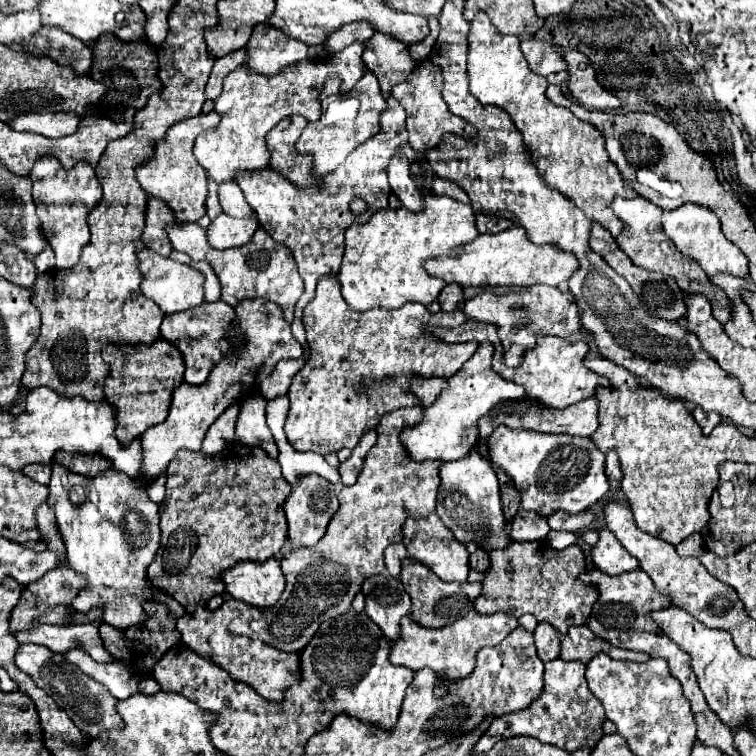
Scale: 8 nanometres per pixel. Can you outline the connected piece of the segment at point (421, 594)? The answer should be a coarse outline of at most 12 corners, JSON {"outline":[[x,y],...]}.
{"outline":[[413,559],[401,583],[411,619],[425,629],[455,623],[481,583],[445,583]]}

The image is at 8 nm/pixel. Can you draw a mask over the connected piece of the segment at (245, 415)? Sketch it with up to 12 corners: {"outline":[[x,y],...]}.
{"outline":[[267,401],[241,403],[235,439],[277,459],[277,443],[265,423]]}

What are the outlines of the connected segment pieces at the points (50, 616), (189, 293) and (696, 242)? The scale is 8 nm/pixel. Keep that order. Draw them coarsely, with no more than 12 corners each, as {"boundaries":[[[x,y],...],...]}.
{"boundaries":[[[71,567],[25,587],[11,633],[35,623],[69,623],[85,579]],[[147,247],[141,291],[165,315],[197,307],[203,275]],[[687,203],[663,211],[675,247],[711,277],[747,277],[747,257],[719,219]]]}

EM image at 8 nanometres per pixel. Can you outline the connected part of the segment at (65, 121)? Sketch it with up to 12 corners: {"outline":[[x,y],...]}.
{"outline":[[75,113],[19,115],[15,131],[51,139],[75,133]]}

